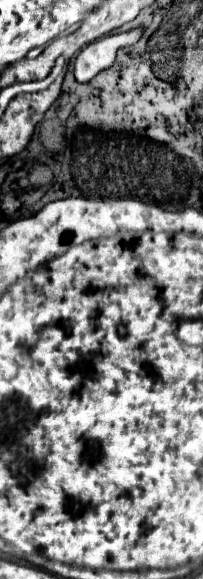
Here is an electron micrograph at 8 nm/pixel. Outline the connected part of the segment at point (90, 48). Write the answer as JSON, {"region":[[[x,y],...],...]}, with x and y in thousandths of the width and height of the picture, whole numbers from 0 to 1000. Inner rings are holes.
{"region":[[[660,48],[601,59],[532,59],[463,73],[443,73],[365,107],[365,135],[374,142],[443,142],[483,124],[542,117],[562,111],[571,90],[591,83],[650,79],[700,62],[709,48]]]}

